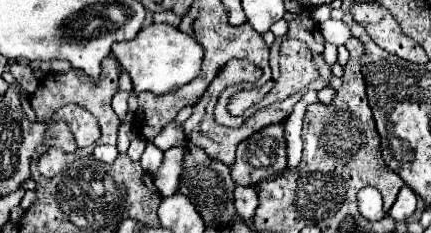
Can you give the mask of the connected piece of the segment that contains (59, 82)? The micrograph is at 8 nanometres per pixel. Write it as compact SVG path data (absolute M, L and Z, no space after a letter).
M103 59L103 65L101 65L101 75L99 75L99 81L91 81L91 79L85 79L83 71L67 71L67 73L47 73L41 81L39 81L39 87L37 91L29 97L29 103L35 111L35 117L43 123L51 121L51 115L63 107L63 105L69 105L69 103L75 103L75 105L81 105L85 107L97 121L99 121L99 127L101 127L101 137L97 139L95 145L103 145L103 143L109 143L109 145L115 145L117 143L117 127L119 127L119 117L113 113L111 109L111 97L117 93L117 79L119 79L119 65L115 59Z

